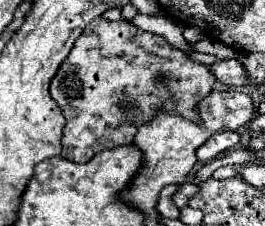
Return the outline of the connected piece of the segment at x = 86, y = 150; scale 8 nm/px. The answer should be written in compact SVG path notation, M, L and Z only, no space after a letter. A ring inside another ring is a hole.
M103 17L95 19L75 41L69 57L51 81L51 97L57 101L67 121L63 129L63 155L65 159L75 159L75 163L87 163L93 159L93 155L105 149L131 145L137 129L149 123L159 111L201 123L197 105L205 95L213 91L213 85L215 77L209 73L207 65L199 65L187 59L183 51L171 47L163 37L141 31L125 19L117 23L105 21Z

